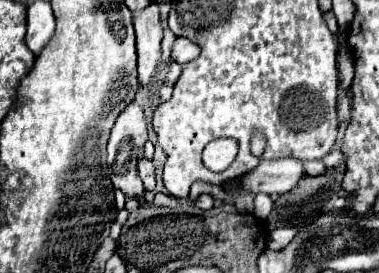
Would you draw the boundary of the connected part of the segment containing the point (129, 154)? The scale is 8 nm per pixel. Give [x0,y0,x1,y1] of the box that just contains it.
[108,101,148,197]

